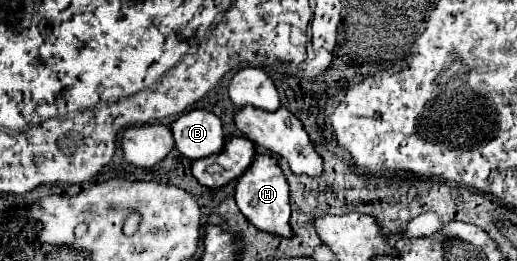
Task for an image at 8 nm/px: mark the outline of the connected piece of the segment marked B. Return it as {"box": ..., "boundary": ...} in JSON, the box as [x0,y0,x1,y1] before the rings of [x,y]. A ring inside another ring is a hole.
{"box":[170,109,224,159],"boundary":[[[206,109],[184,113],[170,125],[170,131],[174,147],[188,159],[202,159],[222,151],[224,147],[222,123]]]}

